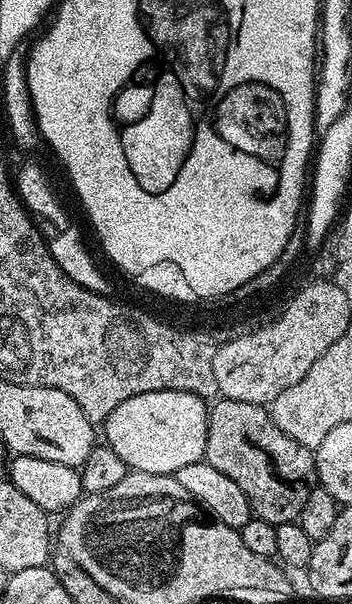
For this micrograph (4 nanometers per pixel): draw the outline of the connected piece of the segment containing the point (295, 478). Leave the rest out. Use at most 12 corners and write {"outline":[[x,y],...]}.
{"outline":[[218,397],[204,461],[275,527],[319,485],[264,405]]}

